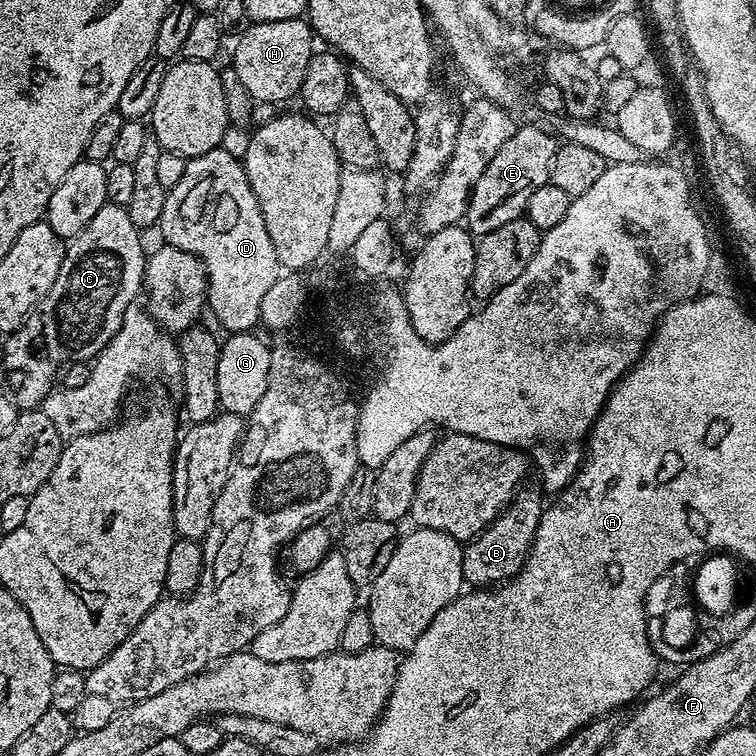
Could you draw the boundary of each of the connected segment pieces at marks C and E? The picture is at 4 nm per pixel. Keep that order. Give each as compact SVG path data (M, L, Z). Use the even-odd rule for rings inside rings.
M123 204L102 206L94 218L90 218L90 226L82 230L72 240L67 241L62 258L62 270L58 270L58 278L54 278L54 286L36 303L32 313L24 320L24 325L18 331L11 333L4 344L4 372L6 383L16 401L17 409L36 410L43 405L49 392L57 383L56 371L60 363L67 358L72 364L91 362L100 355L103 348L113 343L125 327L124 315L128 308L133 307L132 300L141 295L144 287L144 265L146 251L140 241L141 229L130 222L130 214Z
M536 122L521 123L514 135L506 138L502 150L498 150L498 154L490 158L490 166L482 170L482 178L478 178L478 182L472 187L466 227L473 237L490 234L490 230L498 230L498 226L506 226L506 222L519 220L527 213L530 194L552 179L552 163L557 147L557 137Z

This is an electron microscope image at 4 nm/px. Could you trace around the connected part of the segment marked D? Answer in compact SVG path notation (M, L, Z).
M221 146L188 160L178 186L167 189L158 231L164 235L163 243L186 250L186 254L194 254L204 263L204 272L208 275L207 311L212 311L225 333L231 334L253 331L257 327L255 324L261 323L262 300L270 286L280 279L282 269L278 254L274 254L274 242L270 242L270 234L266 231L266 222L262 222L258 198L254 198L254 190L250 190L250 178L246 178L244 165L226 149Z

